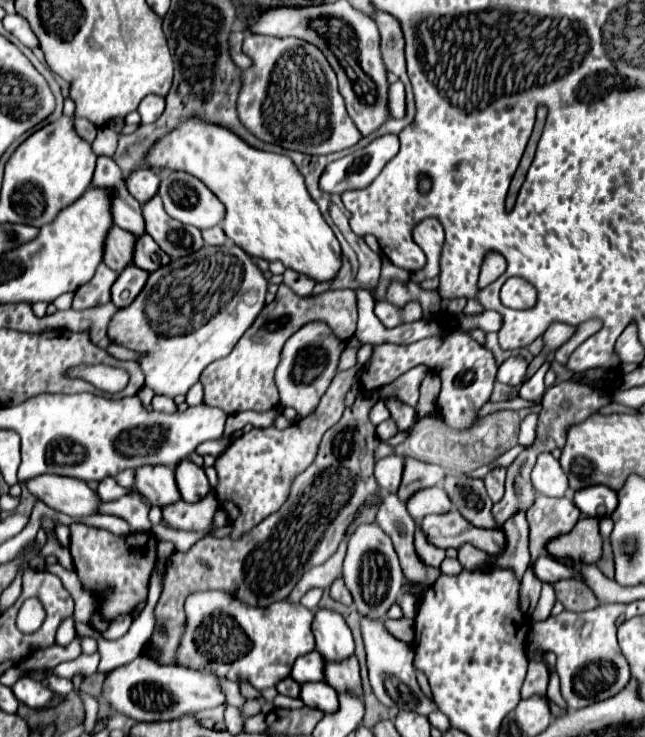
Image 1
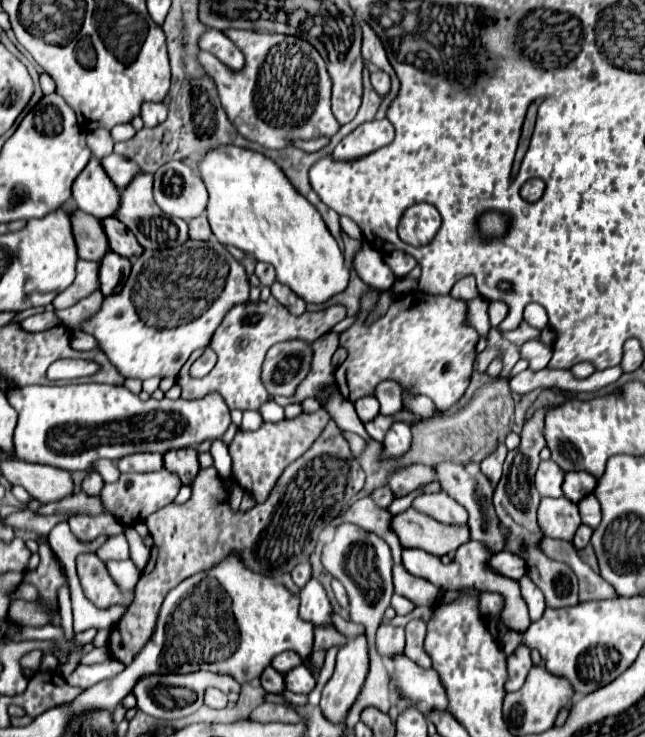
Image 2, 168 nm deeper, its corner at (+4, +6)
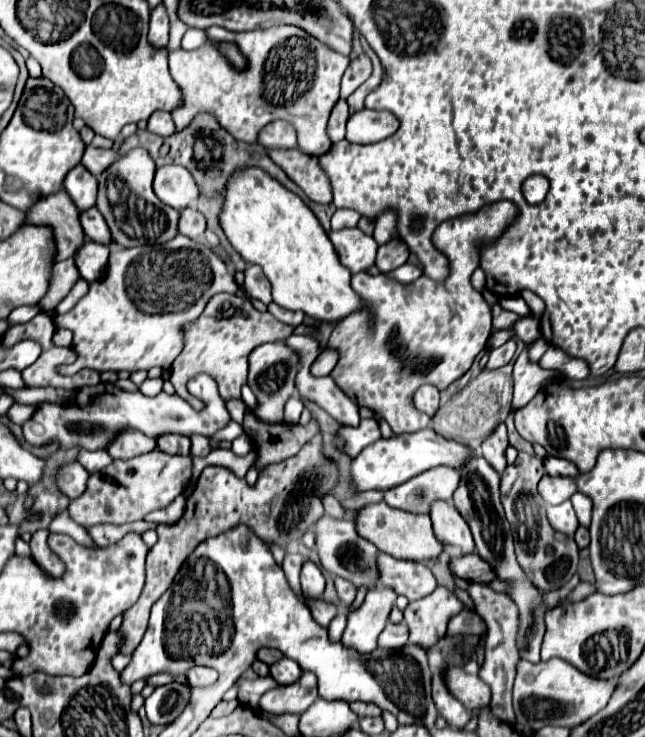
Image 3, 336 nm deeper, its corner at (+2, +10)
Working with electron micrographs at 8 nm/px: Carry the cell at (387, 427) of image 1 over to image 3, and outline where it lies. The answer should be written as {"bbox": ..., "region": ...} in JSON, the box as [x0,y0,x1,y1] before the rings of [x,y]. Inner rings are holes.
{"bbox":[338,420,380,458],"region":[[[362,420],[356,428],[344,426],[338,432],[338,446],[344,448],[352,458],[362,452],[366,446],[374,444],[380,438],[380,426],[376,420]]]}

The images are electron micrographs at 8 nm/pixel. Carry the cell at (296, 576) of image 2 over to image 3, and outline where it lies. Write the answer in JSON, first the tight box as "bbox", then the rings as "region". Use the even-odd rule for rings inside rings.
{"bbox":[282,554,305,603],"region":[[[286,554],[282,568],[284,568],[286,578],[288,578],[292,590],[296,592],[298,600],[304,603],[305,599],[303,597],[302,586],[300,586],[300,570],[302,570],[302,564],[304,564],[302,554]]]}

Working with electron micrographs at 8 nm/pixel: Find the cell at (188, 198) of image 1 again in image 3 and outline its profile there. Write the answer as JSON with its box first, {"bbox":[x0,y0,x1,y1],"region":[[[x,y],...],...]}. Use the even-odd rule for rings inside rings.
{"bbox":[154,164,200,210],"region":[[[180,164],[160,166],[156,170],[154,192],[166,206],[172,206],[176,210],[194,206],[200,198],[200,188],[194,176]]]}

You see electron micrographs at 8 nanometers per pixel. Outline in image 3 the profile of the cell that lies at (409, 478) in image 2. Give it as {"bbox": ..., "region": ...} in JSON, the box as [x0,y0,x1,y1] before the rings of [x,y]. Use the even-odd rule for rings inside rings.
{"bbox":[384,466,458,512],"region":[[[450,466],[430,468],[402,486],[384,492],[384,502],[406,512],[428,512],[432,500],[450,500],[454,486],[458,486],[458,470]]]}

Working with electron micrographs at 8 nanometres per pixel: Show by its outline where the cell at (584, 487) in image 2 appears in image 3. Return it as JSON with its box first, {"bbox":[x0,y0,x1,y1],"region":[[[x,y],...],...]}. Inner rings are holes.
{"bbox":[544,458,580,478],"region":[[[546,458],[544,462],[546,466],[546,472],[550,476],[566,476],[566,478],[576,478],[580,472],[578,468],[572,464],[572,462],[566,462],[566,460],[560,460],[560,458]]]}

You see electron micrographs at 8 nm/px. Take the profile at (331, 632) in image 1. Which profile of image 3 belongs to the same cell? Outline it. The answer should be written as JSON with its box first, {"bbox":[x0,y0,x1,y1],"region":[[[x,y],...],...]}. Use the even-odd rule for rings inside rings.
{"bbox":[302,562,324,598],"region":[[[304,562],[302,566],[302,590],[308,598],[322,598],[324,594],[324,576],[314,562]]]}

